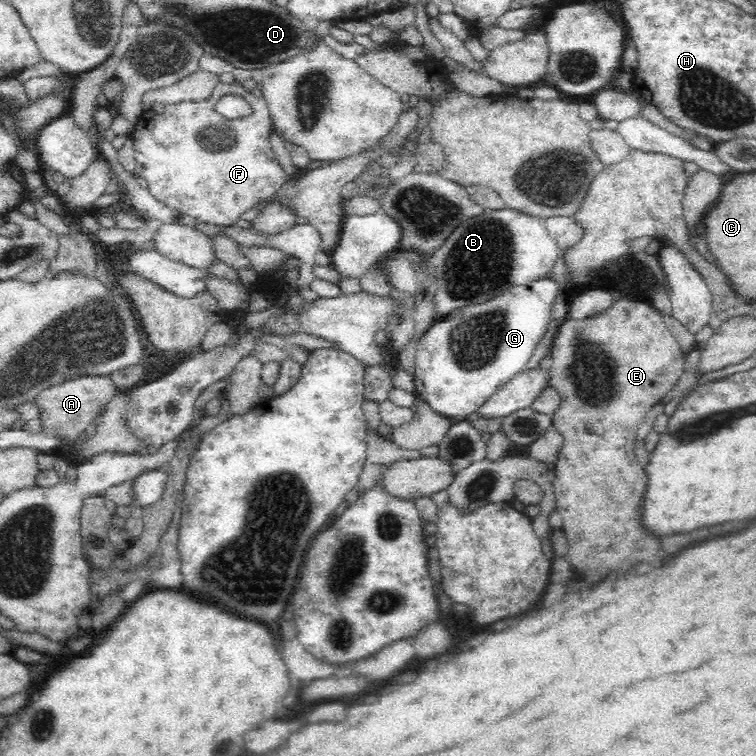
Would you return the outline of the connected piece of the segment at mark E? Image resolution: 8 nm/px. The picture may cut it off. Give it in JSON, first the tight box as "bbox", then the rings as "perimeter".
{"bbox":[550,297,686,572],"perimeter":[[[625,297],[621,300],[614,301],[614,306],[608,312],[604,312],[604,314],[596,315],[586,320],[563,321],[554,339],[554,346],[550,352],[551,372],[554,372],[551,378],[551,386],[559,389],[562,395],[562,404],[556,411],[556,414],[551,417],[551,420],[565,438],[564,446],[560,450],[555,462],[557,474],[554,479],[557,498],[555,510],[562,517],[561,526],[564,527],[569,540],[569,548],[566,554],[567,559],[571,563],[572,569],[578,570],[578,572],[608,572],[612,568],[620,568],[620,564],[624,560],[652,562],[656,550],[660,548],[660,540],[656,538],[655,531],[651,528],[651,525],[647,524],[647,488],[649,478],[647,477],[646,468],[639,463],[636,455],[635,444],[637,440],[635,436],[637,434],[637,428],[645,419],[648,410],[661,401],[662,396],[674,386],[674,382],[682,374],[682,366],[685,362],[686,354],[680,348],[678,341],[672,336],[672,333],[658,314],[648,300],[646,302],[632,301]]]}

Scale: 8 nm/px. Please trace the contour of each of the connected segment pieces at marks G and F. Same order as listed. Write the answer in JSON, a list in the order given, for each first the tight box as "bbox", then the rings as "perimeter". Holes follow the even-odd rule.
[{"bbox":[413,272,560,419],"perimeter":[[[550,272],[544,274],[536,280],[531,280],[530,283],[524,284],[524,286],[510,287],[504,294],[484,302],[484,304],[474,304],[472,307],[464,308],[459,311],[455,311],[450,315],[436,321],[430,328],[424,332],[417,344],[417,351],[415,355],[415,372],[413,375],[413,381],[415,384],[415,390],[419,393],[420,398],[424,399],[428,404],[440,414],[451,416],[452,418],[462,419],[470,416],[472,413],[478,413],[479,410],[487,403],[487,400],[500,388],[504,382],[508,382],[512,376],[516,374],[520,369],[526,367],[526,362],[530,360],[534,350],[536,350],[538,342],[542,340],[542,336],[546,334],[548,330],[548,323],[550,322],[550,310],[552,309],[552,302],[556,294],[558,294],[558,288],[560,284],[550,277]]]},{"bbox":[132,81,287,226],"perimeter":[[[218,81],[218,84],[214,86],[212,94],[205,97],[204,100],[182,100],[180,102],[168,102],[165,104],[165,111],[156,112],[152,107],[144,109],[140,116],[138,116],[137,125],[135,131],[132,133],[134,158],[136,160],[136,171],[140,177],[146,179],[148,182],[149,192],[156,198],[156,200],[168,205],[172,209],[179,211],[180,213],[189,214],[194,218],[196,222],[207,222],[218,225],[233,226],[238,220],[240,214],[251,208],[257,201],[268,197],[273,194],[273,190],[280,187],[284,180],[287,178],[282,166],[276,161],[275,152],[270,148],[270,141],[268,139],[269,131],[272,128],[272,122],[270,118],[269,108],[265,99],[255,91],[246,91],[242,84],[238,81],[234,83],[224,83]],[[225,94],[237,94],[248,101],[248,104],[252,107],[252,114],[248,116],[236,116],[236,118],[226,118],[219,112],[216,112],[215,104],[216,100],[220,100]]]}]

